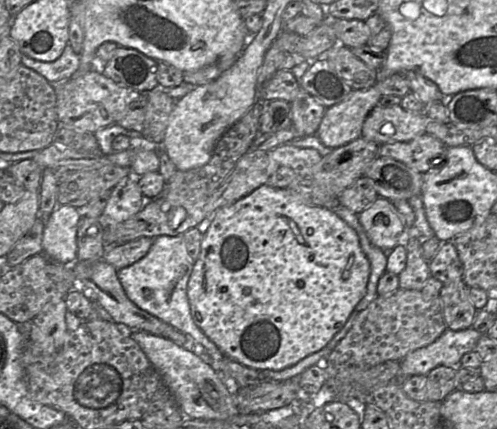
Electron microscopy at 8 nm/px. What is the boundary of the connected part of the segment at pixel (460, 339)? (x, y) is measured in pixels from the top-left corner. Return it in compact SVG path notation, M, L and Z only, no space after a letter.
M467 328L464 330L450 330L446 329L441 336L436 339L433 343L423 348L419 348L410 352L406 357L400 361L400 368L397 373L397 377L393 380L399 384L404 382L411 376L425 375L435 367L443 365L448 367L457 368L460 364L460 360L465 353L472 352L481 337L481 333L474 330L473 328Z

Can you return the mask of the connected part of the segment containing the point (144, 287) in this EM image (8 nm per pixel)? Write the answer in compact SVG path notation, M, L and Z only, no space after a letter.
M182 235L158 236L153 239L148 253L132 265L117 271L117 277L127 297L140 309L192 336L202 344L215 359L224 353L195 324L187 297L187 285L194 261L188 254Z

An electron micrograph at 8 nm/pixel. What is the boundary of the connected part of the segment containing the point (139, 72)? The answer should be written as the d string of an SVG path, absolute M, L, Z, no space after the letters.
M118 47L111 59L102 64L102 74L118 85L149 92L159 88L157 65L157 61L135 49Z

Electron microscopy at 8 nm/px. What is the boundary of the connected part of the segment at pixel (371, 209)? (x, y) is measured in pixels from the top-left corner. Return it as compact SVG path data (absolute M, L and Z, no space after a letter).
M382 197L359 213L358 220L370 242L386 252L402 242L406 235L402 215L392 202Z

